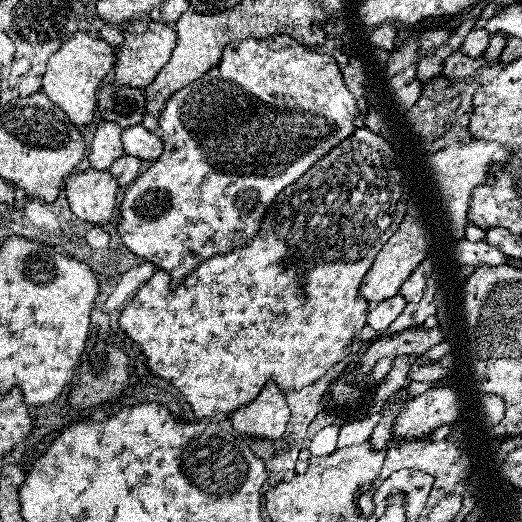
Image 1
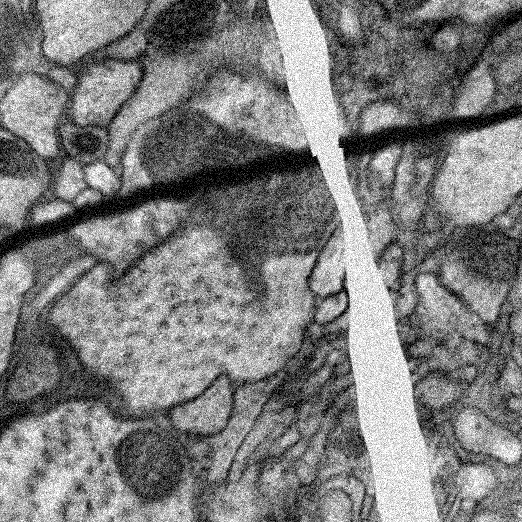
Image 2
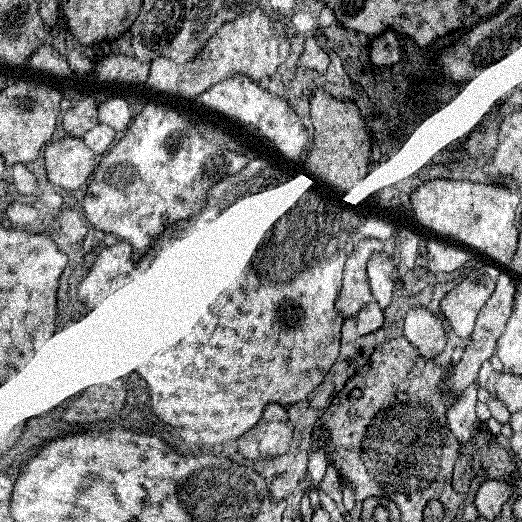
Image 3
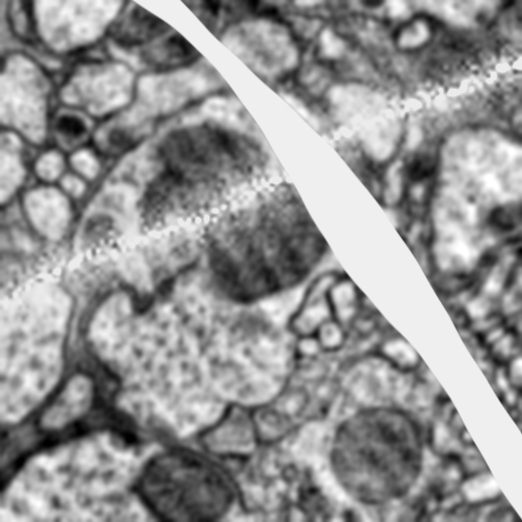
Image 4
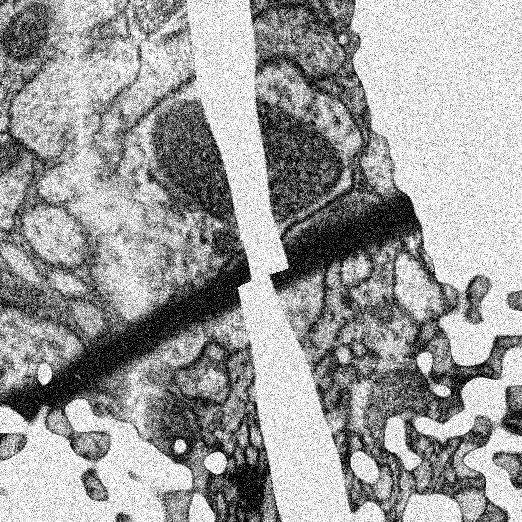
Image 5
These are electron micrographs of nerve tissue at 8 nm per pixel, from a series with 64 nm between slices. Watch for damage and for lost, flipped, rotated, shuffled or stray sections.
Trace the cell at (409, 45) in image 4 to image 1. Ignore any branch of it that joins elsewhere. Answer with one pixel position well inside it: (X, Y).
(383, 37)

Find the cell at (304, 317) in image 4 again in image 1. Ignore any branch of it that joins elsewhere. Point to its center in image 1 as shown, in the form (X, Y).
(413, 244)

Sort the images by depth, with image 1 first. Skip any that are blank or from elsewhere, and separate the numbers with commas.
1, 2, 5, 3, 4

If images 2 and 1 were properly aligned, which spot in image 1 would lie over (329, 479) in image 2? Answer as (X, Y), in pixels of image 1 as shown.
(388, 476)

